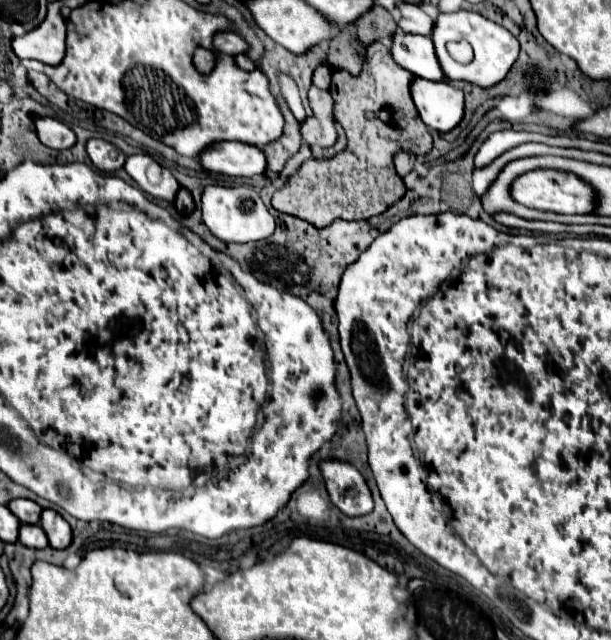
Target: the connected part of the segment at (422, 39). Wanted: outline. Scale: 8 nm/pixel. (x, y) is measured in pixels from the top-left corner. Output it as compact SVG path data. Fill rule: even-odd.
M394 33L390 53L400 67L408 69L416 77L430 81L444 79L444 73L440 73L440 63L436 61L432 39L426 35Z

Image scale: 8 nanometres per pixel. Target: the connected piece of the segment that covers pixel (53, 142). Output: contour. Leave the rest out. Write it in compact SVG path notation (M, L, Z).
M50 117L36 119L36 131L40 141L50 149L70 149L76 143L74 131Z

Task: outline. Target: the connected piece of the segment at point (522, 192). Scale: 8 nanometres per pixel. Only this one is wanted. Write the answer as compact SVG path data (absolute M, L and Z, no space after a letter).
M538 169L520 175L510 187L510 197L524 207L552 213L590 213L594 207L594 193L582 179L554 169Z

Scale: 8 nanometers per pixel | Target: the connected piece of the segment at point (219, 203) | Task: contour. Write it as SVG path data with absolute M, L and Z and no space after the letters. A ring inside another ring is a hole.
M208 185L202 193L202 219L210 229L210 233L226 243L260 241L270 237L276 229L274 217L268 213L258 193L248 185L238 185L238 187Z

